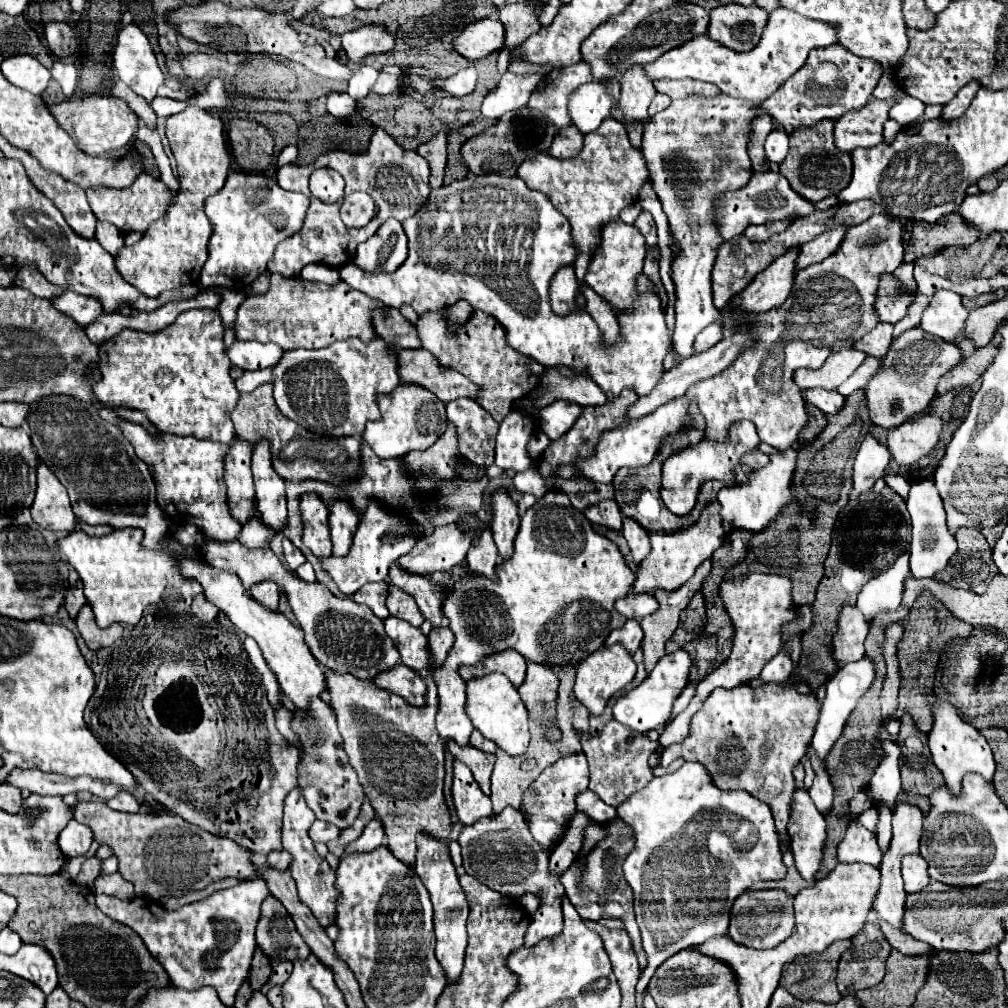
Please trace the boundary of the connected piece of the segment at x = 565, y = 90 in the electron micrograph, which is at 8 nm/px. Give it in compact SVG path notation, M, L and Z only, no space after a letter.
M577 62L569 68L559 68L557 72L549 72L545 80L537 86L537 92L533 92L529 100L529 108L545 114L557 132L567 128L571 124L571 116L567 110L569 94L585 84L591 82L593 76L589 68L585 68L585 62Z

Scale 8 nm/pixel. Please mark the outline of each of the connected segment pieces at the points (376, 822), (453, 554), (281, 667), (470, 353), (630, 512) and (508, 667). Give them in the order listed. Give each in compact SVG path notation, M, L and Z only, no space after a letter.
M375 816L375 818L365 826L363 834L361 834L353 844L349 844L349 848L345 850L345 854L353 852L353 848L357 848L357 852L369 852L369 850L373 850L373 848L385 844L383 838L385 838L383 824L381 824L381 820Z
M455 524L435 528L431 534L421 538L409 554L401 556L397 564L407 572L425 578L433 572L451 570L465 558L473 536L477 536L477 532L463 534Z
M189 560L181 562L181 574L189 578L197 578L203 584L205 596L219 606L229 620L247 636L253 636L263 652L263 658L267 660L271 672L277 676L277 682L281 686L281 692L299 708L309 710L313 698L321 698L327 692L325 672L311 654L309 646L303 640L303 630L295 628L283 614L269 612L265 608L259 608L259 604L245 594L245 588L241 586L241 580L233 576L233 572L217 570L209 564L195 564Z
M475 310L473 316L469 318L469 322L465 324L465 328L461 328L461 332L457 332L455 336L451 336L447 332L441 312L425 314L425 316L419 316L417 332L419 332L423 348L433 352L443 366L449 366L449 368L465 374L471 382L475 382L483 388L479 404L497 422L501 422L511 412L513 402L521 400L523 396L529 396L529 392L533 392L539 386L541 376L547 370L543 364L539 364L539 362L523 356L519 350L511 348L507 344L505 328L493 316L489 316L485 312Z
M689 428L685 430L681 436L675 436L673 440L669 440L669 444L665 444L665 448L661 448L661 452L655 456L653 464L645 466L645 468L621 468L617 472L617 476L613 478L613 484L615 484L615 500L623 512L623 516L635 520L641 528L645 528L647 532L677 532L677 530L683 530L683 528L689 528L693 526L693 522L687 518L687 516L675 516L673 512L669 512L669 508L665 508L661 496L659 496L659 488L661 488L661 466L663 462L687 448L687 446L693 446L699 442L701 436L697 436L697 430L695 428Z
M505 650L497 656L491 656L489 660L483 660L475 666L465 666L461 668L461 676L465 676L465 680L473 680L473 678L485 678L493 672L505 674L511 684L515 688L519 688L525 682L525 674L527 674L527 662L519 652L513 650Z

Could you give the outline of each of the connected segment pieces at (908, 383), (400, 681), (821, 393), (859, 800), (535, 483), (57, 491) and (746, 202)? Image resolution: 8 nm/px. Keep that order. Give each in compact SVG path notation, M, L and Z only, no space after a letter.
M919 326L903 332L891 344L881 372L865 386L871 422L883 428L897 428L913 416L925 412L931 400L937 396L939 378L959 366L963 360L965 358L957 344L945 342Z
M397 664L389 670L383 670L375 676L373 684L377 688L385 688L393 694L399 694L403 696L409 704L413 706L423 706L423 698L425 698L425 682L421 680L421 676L403 666L403 664Z
M811 388L811 390L807 390L805 398L807 398L809 404L817 406L825 414L835 414L845 404L845 398L839 392L835 392L835 390L823 390L823 388Z
M859 792L853 800L851 800L851 812L853 816L859 816L863 810L867 810L871 806L871 800L869 800L869 792Z
M535 460L531 464L531 468L527 468L525 472L519 472L515 474L513 478L513 486L519 494L533 494L535 498L541 498L545 492L549 490L555 490L553 484L545 484L541 480L541 474L537 472L537 466L535 466Z
M43 462L37 466L37 494L29 510L31 518L45 530L71 532L77 522L65 486Z
M763 172L763 174L753 174L749 184L743 186L737 192L727 192L723 196L719 196L717 200L717 210L715 210L715 222L719 226L719 232L725 240L739 236L749 224L767 224L767 222L777 222L777 220L785 220L791 214L799 216L807 216L809 212L815 210L815 204L805 200L803 196L799 196L787 182L785 176L781 176L779 172Z

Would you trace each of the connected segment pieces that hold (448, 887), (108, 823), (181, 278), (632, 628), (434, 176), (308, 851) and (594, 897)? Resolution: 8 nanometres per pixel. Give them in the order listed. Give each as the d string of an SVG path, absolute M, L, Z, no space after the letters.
M419 832L415 868L417 868L417 874L425 880L425 886L429 890L429 896L431 896L431 902L435 908L435 916L433 916L435 936L437 936L435 954L447 974L447 982L453 982L459 978L461 968L463 968L463 952L465 952L465 944L467 944L465 924L467 924L467 916L469 916L469 904L467 904L463 888L459 886L459 878L455 874L455 864L449 856L447 844L425 832Z
M89 800L89 802L77 802L73 808L73 820L89 826L93 830L93 840L97 844L107 844L113 850L113 856L119 860L119 874L133 882L135 894L141 898L153 898L159 900L163 896L183 896L189 892L197 892L207 888L211 882L223 880L223 878L255 878L259 868L251 860L251 852L247 848L239 846L237 842L221 836L213 836L205 830L199 830L197 826L189 824L177 814L129 814L129 812L117 812L109 810L105 802L101 800Z
M185 108L167 118L167 138L177 160L181 192L173 198L167 216L149 226L143 238L119 250L115 256L117 270L137 286L145 296L159 296L161 292L177 288L177 284L197 284L197 276L207 260L207 244L211 238L211 224L203 212L207 196L217 194L225 184L229 170L229 152L223 136L221 120L199 108Z
M627 620L623 628L617 628L609 634L609 638L605 640L605 646L621 644L629 654L635 654L635 650L641 646L641 640L643 640L643 630L641 630L639 622Z
M439 132L429 142L419 144L417 152L431 166L431 188L439 188L443 184L443 170L447 164L447 136L445 136L445 132Z
M295 786L287 798L285 798L285 816L283 816L283 848L293 856L291 864L289 864L289 872L293 876L293 880L297 882L297 890L299 890L299 898L303 904L307 904L313 912L313 916L319 920L321 926L329 926L333 924L333 898L337 896L337 892L333 890L335 884L335 872L329 870L325 858L321 858L315 852L315 844L309 838L309 822L315 820L311 808L307 808L307 802L303 800L303 790L301 786Z
M615 818L607 826L609 826L607 836L591 852L585 854L585 864L575 860L561 874L561 884L565 888L567 898L571 900L571 904L575 906L581 918L621 918L625 920L625 930L629 932L633 940L633 948L637 952L641 968L645 968L645 952L641 948L641 936L639 936L639 928L637 928L635 912L633 912L633 890L629 888L623 876L623 862L635 846L635 832L621 818Z

